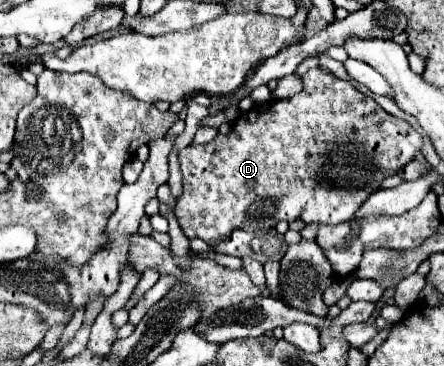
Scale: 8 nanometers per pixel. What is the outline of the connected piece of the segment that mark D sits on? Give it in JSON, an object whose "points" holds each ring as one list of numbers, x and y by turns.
{"points":[[316,67,316,69,310,69,304,77,304,89,300,93,296,93,294,97,288,97,288,99,272,99,270,103,256,103,248,113,240,113,238,115,238,121,232,123,232,129,228,135,222,135,218,133,212,141,208,143,202,143,202,145,190,145,186,149,180,151,178,159,180,159,180,169,182,169,182,175,184,175,184,193,182,197,178,199,178,205,176,205,176,219,184,231,184,235,188,239,202,239,206,241,208,245,216,245,224,239,228,239,232,235,232,231,236,229,244,229,244,231,258,231,258,229,270,229,270,227,276,227,278,221,296,221,296,219,302,219,306,225,310,223,328,223,328,225,338,225,338,223,344,223,344,221,352,221,354,213,360,209,360,205,366,201,366,197,370,197,370,193,378,191,378,185,382,183,382,179,394,175,400,167,404,167,408,161,412,161,418,151,420,151,420,133,416,133,416,129,406,123,404,119,398,119,398,117,392,117,390,113,386,113,372,97,360,93,350,81,342,81,340,77]]}

